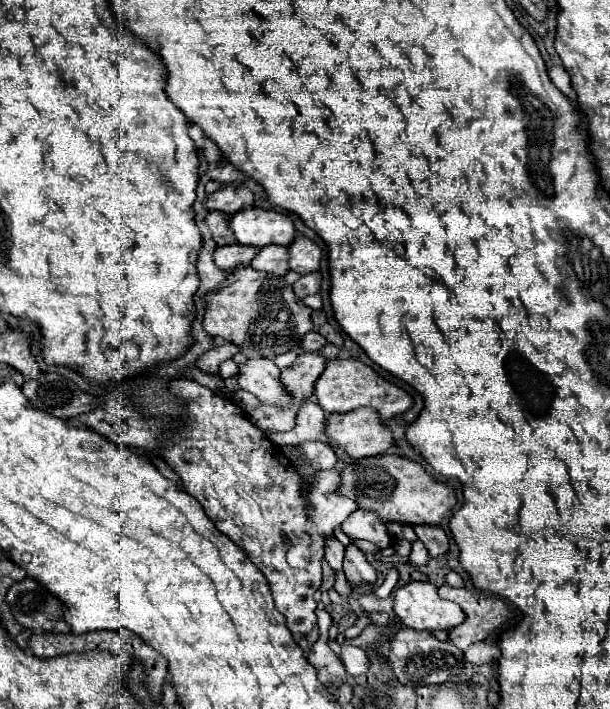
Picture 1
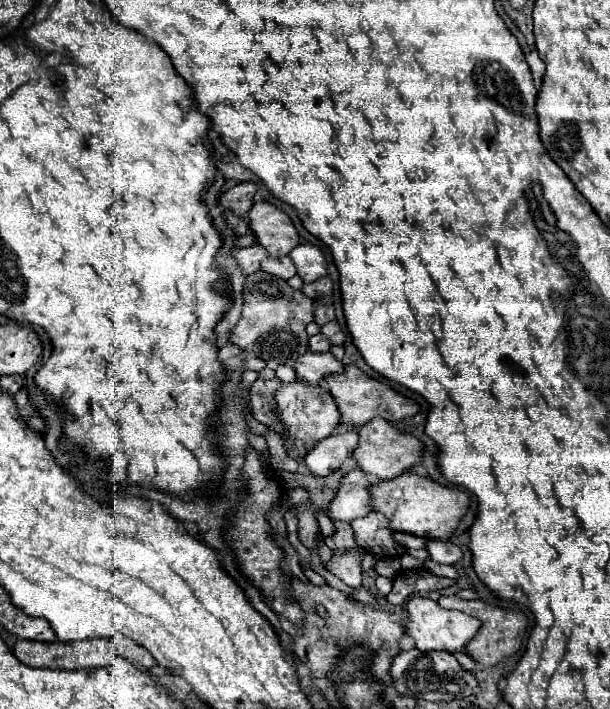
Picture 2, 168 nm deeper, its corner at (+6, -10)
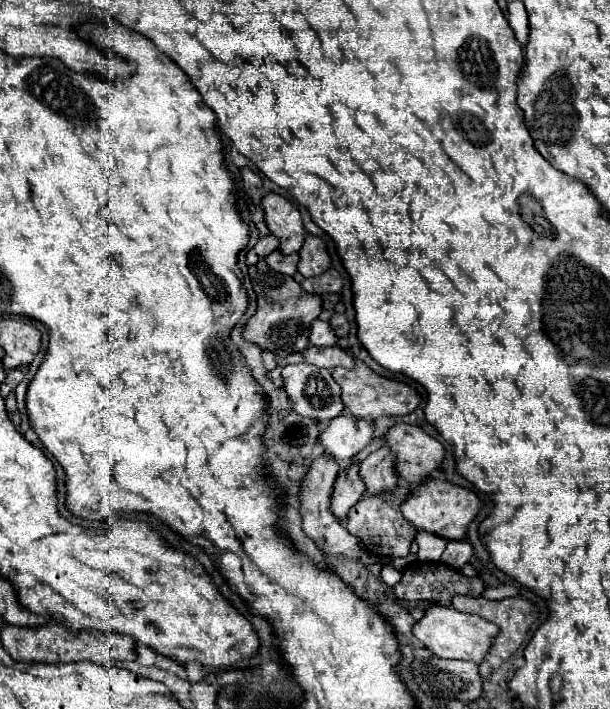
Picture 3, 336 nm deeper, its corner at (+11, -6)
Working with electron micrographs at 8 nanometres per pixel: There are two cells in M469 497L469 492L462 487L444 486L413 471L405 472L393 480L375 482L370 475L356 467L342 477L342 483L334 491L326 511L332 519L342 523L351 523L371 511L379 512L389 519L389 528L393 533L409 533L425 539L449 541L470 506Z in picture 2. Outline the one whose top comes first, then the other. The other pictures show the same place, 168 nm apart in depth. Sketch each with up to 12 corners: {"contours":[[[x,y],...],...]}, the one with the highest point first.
{"contours":[[[359,467],[342,477],[326,511],[352,522],[372,511],[375,480]],[[413,471],[375,482],[393,533],[449,541],[466,489]]]}

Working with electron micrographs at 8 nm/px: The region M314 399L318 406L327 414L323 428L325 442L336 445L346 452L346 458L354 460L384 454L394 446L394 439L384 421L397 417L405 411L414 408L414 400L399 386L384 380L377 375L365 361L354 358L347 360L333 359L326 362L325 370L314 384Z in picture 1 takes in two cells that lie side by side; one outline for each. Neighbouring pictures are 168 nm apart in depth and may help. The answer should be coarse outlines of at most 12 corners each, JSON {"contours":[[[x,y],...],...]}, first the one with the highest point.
{"contours":[[[354,358],[326,362],[326,414],[370,407],[383,422],[414,408],[405,390]],[[370,407],[327,414],[325,442],[354,460],[384,454],[394,439]]]}

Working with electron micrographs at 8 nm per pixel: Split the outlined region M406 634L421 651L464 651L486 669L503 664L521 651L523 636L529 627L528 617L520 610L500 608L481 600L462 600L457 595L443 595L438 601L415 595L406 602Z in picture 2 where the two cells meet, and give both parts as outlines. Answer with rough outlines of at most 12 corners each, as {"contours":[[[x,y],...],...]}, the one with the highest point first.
{"contours":[[[415,595],[406,634],[421,651],[464,651],[478,618]],[[443,595],[438,604],[481,620],[464,653],[486,669],[521,651],[520,610]]]}

